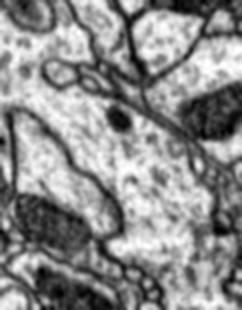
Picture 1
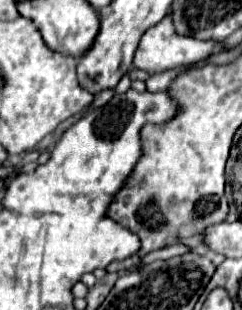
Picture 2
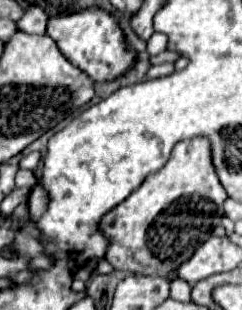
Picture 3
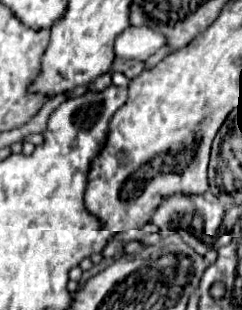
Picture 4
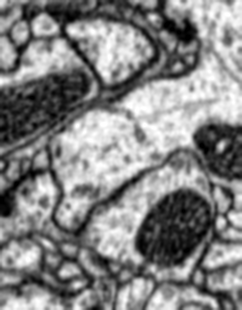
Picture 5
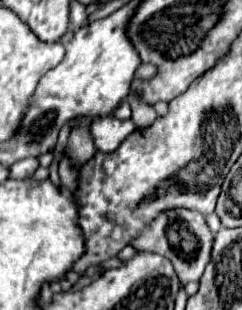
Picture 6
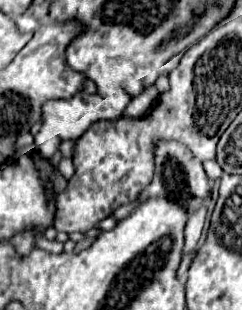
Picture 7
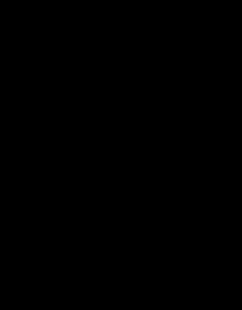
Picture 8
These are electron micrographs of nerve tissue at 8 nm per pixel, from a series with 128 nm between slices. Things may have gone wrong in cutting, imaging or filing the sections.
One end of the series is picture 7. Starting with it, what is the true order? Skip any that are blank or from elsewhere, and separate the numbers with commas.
7, 6, 4, 2, 1, 3, 5

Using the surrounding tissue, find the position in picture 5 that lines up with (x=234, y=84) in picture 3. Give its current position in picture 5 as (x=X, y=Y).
(x=233, y=83)

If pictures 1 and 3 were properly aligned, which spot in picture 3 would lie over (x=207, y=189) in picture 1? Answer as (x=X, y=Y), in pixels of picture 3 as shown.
(x=28, y=182)

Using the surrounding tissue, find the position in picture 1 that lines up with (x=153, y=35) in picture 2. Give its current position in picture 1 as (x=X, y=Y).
(x=85, y=40)

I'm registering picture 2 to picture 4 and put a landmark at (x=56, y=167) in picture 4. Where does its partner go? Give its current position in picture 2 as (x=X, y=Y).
(x=75, y=181)

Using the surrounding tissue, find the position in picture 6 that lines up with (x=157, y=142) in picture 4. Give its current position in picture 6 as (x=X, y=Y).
(x=165, y=170)

